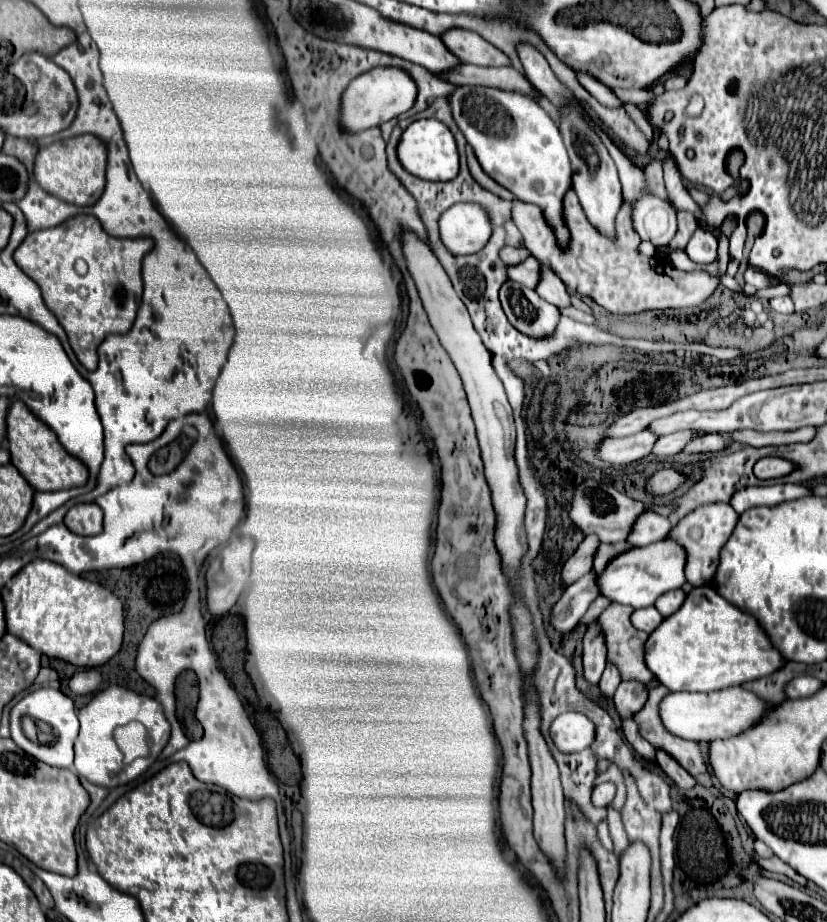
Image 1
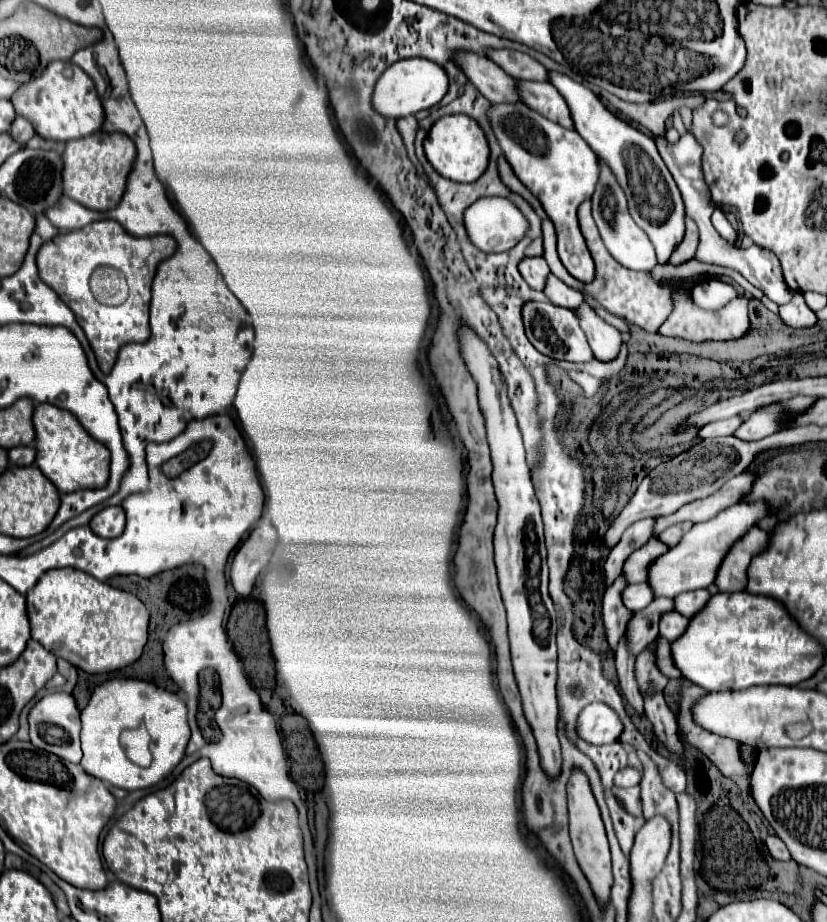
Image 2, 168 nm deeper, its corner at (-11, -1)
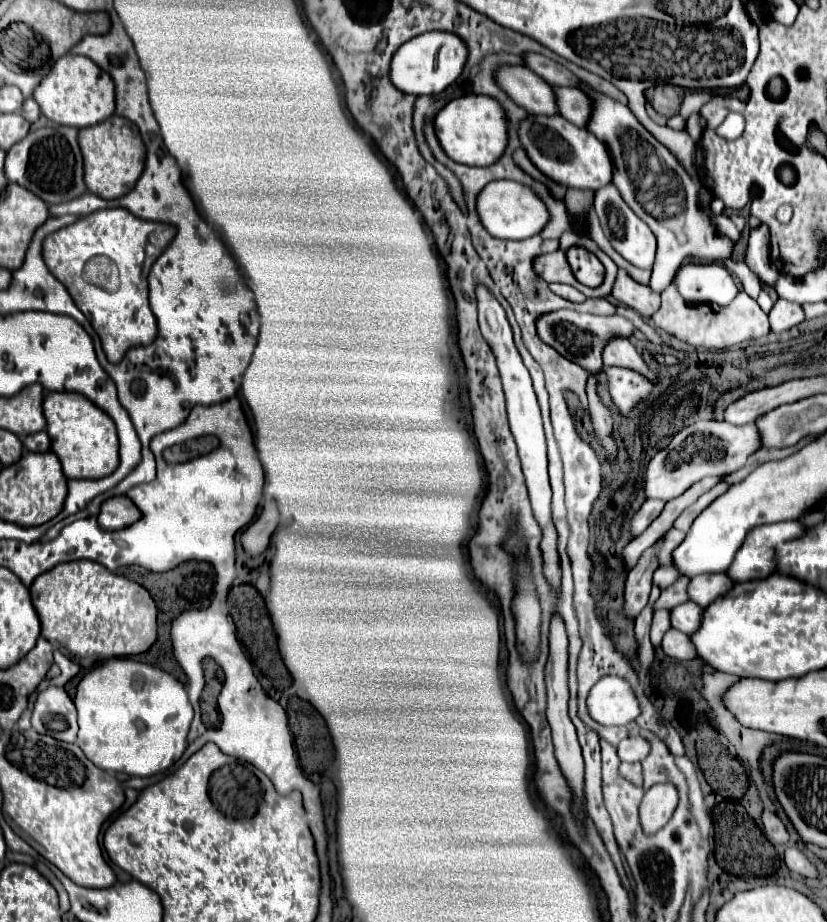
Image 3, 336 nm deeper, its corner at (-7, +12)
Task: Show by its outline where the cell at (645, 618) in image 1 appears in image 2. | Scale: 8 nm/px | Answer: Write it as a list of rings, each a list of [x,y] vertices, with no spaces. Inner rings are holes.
[[[675,610],[665,612],[665,614],[661,614],[661,620],[659,620],[659,634],[663,638],[667,638],[669,642],[673,642],[675,638],[679,638],[683,634],[683,630],[687,628],[687,622],[689,622],[689,618],[681,616]]]

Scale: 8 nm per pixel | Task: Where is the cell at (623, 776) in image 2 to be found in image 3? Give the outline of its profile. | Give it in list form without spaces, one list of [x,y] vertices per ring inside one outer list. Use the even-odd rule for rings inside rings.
[[[629,735],[629,737],[625,737],[619,743],[619,747],[617,747],[621,761],[627,761],[627,763],[643,761],[649,755],[649,749],[651,749],[649,741],[645,737],[641,737],[641,735]]]

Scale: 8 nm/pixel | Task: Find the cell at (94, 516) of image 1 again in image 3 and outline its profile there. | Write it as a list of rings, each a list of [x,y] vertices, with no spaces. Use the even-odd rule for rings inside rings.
[[[125,495],[111,497],[101,505],[99,525],[107,531],[119,531],[119,529],[125,529],[125,527],[137,523],[141,519],[139,515],[141,515],[141,511],[129,497],[125,497]]]

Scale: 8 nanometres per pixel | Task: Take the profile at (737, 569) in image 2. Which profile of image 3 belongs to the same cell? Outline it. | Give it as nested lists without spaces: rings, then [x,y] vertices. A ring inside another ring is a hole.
[[[785,521],[775,525],[761,525],[747,535],[747,541],[735,555],[731,569],[727,571],[729,577],[737,583],[753,581],[775,573],[775,549],[785,541],[793,541],[803,537],[805,527],[799,521]]]

